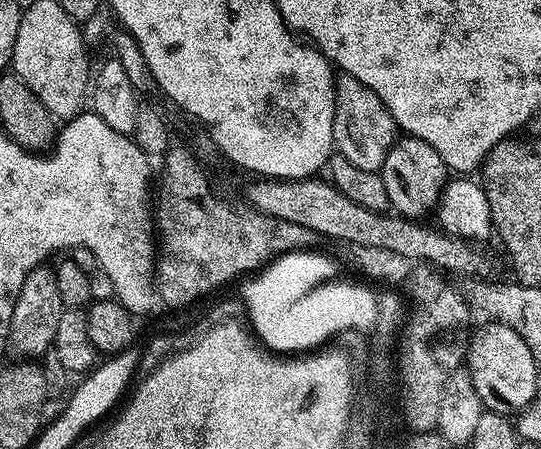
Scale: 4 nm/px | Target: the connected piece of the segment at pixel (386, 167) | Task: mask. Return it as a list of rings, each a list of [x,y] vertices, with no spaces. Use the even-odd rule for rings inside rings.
[[[400,135],[395,145],[385,154],[385,162],[381,169],[388,202],[400,216],[408,218],[427,218],[436,211],[439,196],[443,186],[449,179],[449,169],[446,162],[425,142],[416,136]]]

